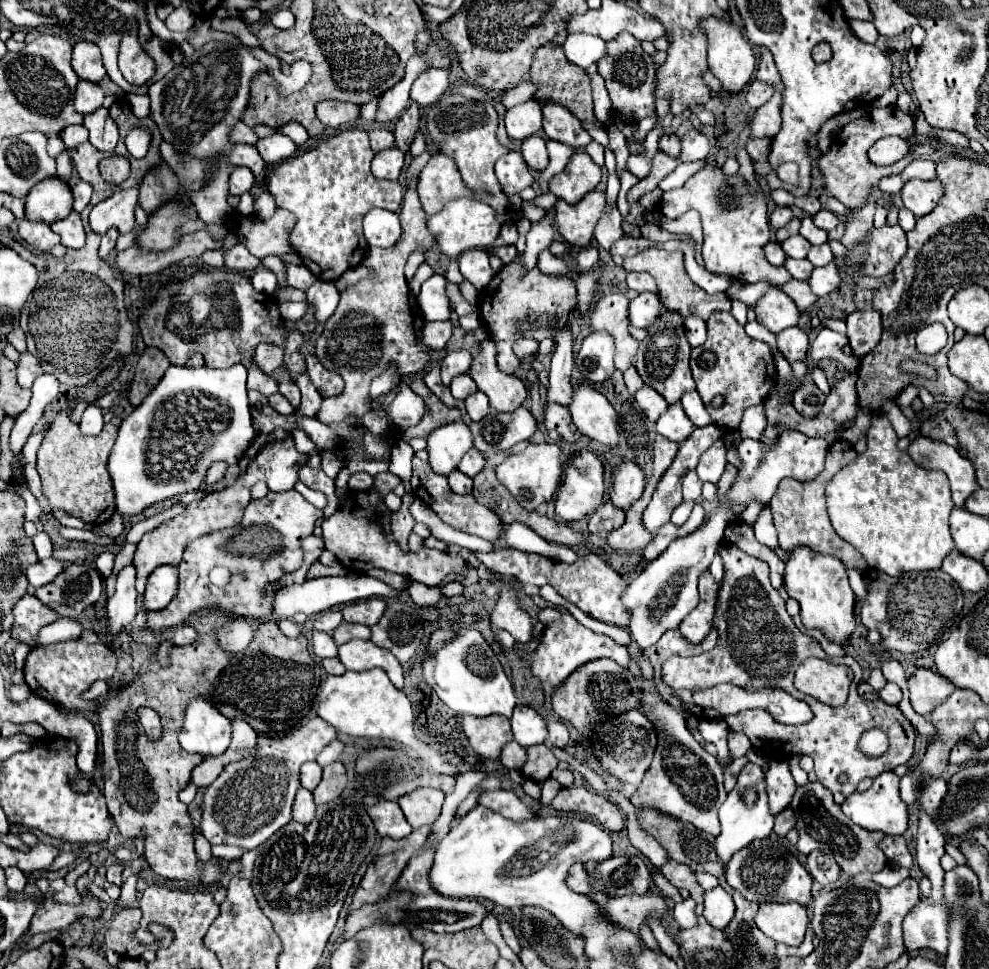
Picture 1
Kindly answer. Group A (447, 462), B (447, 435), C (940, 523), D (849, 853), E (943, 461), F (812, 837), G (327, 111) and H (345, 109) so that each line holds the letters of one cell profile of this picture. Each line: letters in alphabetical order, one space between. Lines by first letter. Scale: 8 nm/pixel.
A B
C
D F
E
G H

